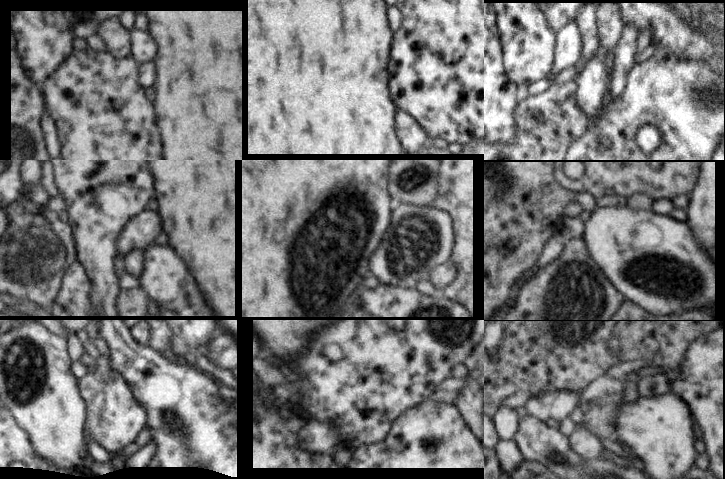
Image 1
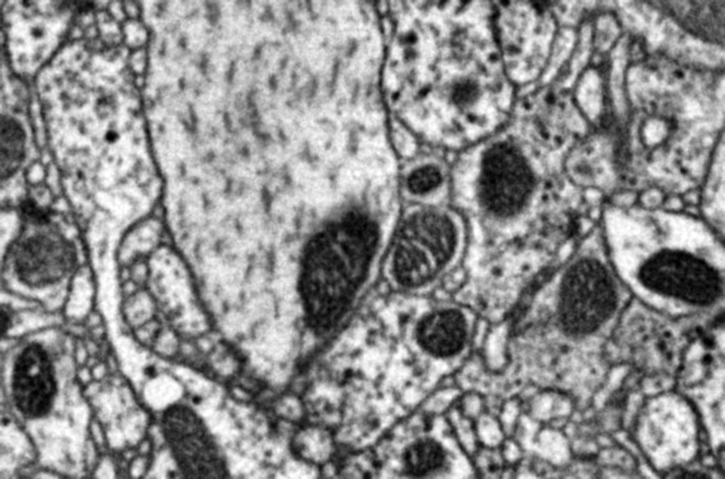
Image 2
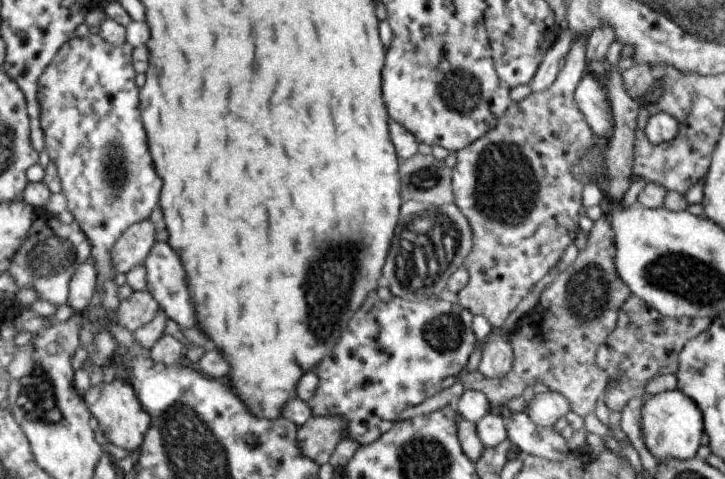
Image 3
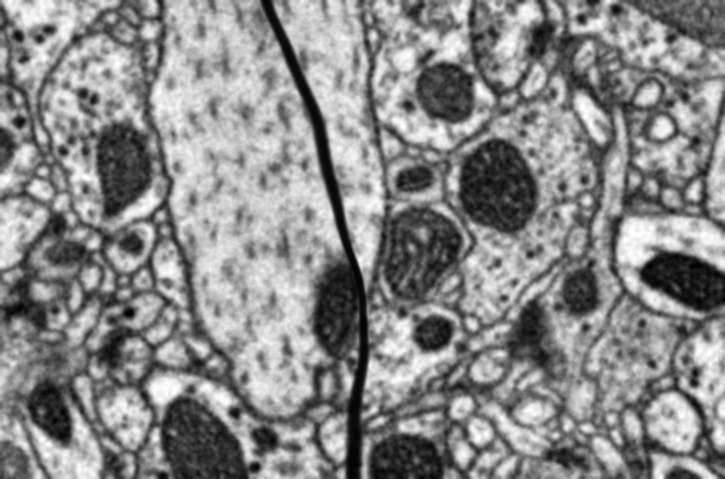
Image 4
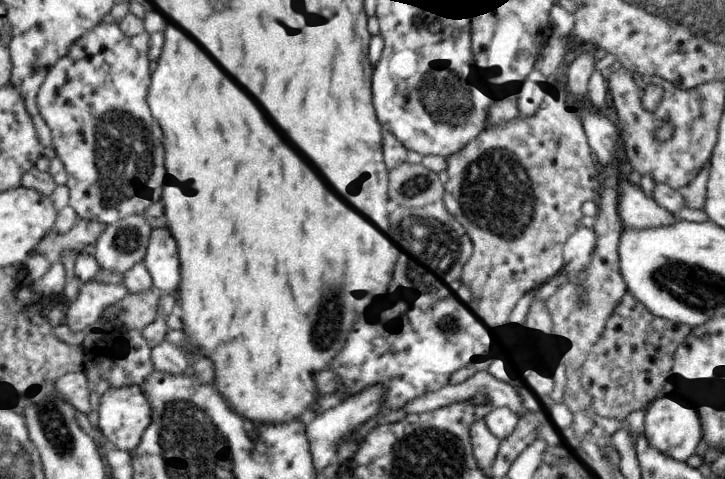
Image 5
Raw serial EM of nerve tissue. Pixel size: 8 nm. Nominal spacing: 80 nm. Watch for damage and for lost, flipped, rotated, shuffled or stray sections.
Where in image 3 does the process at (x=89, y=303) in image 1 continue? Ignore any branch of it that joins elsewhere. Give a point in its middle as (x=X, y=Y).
(x=84, y=286)

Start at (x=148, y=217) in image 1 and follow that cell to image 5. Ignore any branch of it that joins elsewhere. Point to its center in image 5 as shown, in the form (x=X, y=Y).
(x=122, y=246)

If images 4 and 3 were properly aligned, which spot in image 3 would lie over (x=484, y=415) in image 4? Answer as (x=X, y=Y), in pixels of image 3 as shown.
(x=496, y=413)

